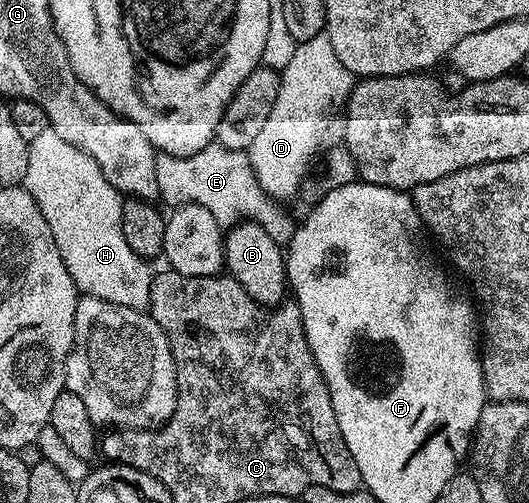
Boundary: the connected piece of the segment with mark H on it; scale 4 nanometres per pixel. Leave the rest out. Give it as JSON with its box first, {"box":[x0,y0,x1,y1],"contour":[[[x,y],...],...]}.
{"box":[22,128,152,311],"contour":[[[50,128],[41,132],[41,136],[29,142],[27,147],[29,168],[25,171],[22,187],[29,192],[29,196],[33,196],[37,208],[41,208],[41,216],[45,216],[49,232],[53,232],[57,252],[61,252],[61,260],[65,260],[65,268],[69,268],[69,276],[73,276],[75,287],[83,294],[109,300],[111,304],[146,311],[151,305],[152,263],[137,256],[137,252],[129,248],[125,232],[121,232],[124,195],[117,188],[113,188],[109,180],[105,180],[105,172],[97,168],[97,160],[93,160],[93,156],[85,156],[81,148],[69,144],[69,140],[57,136],[57,132]]]}

